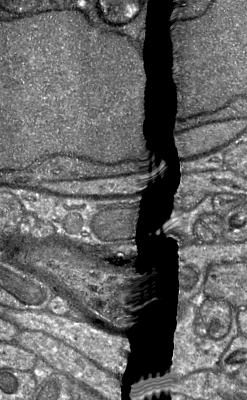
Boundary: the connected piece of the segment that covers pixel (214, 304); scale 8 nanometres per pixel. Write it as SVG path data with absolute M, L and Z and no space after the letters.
M204 298L200 304L200 318L208 328L208 336L223 338L230 329L231 305L224 300Z

